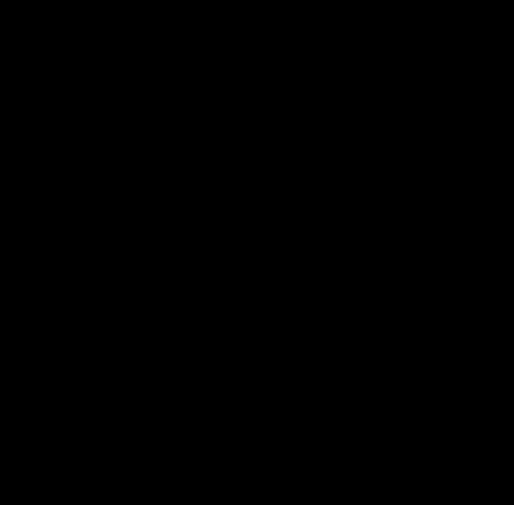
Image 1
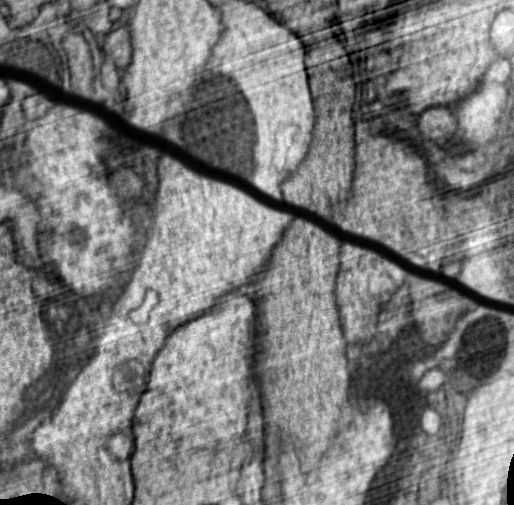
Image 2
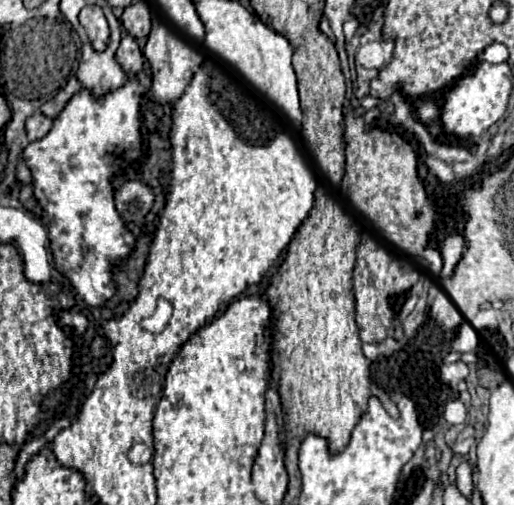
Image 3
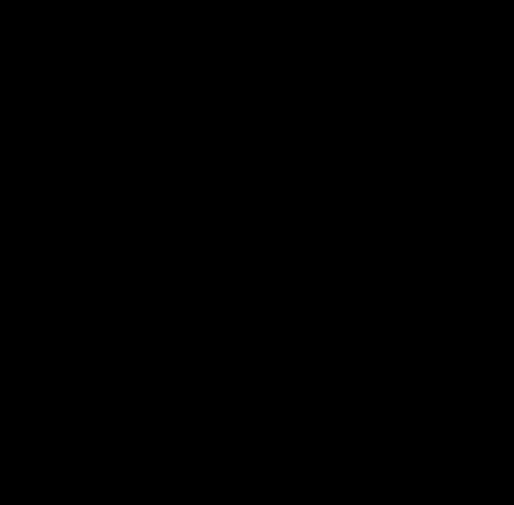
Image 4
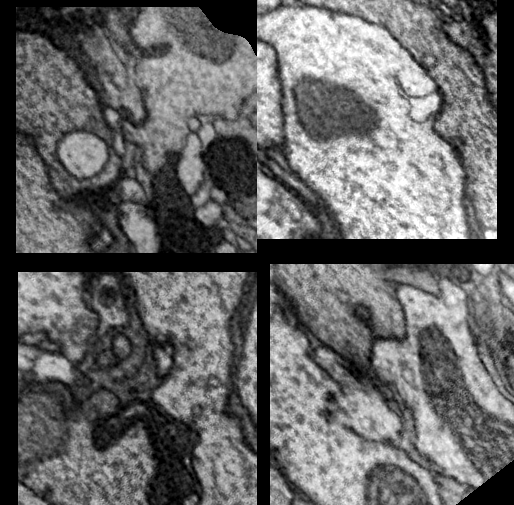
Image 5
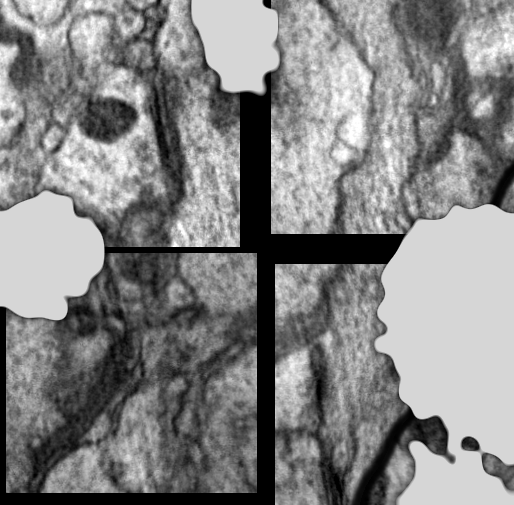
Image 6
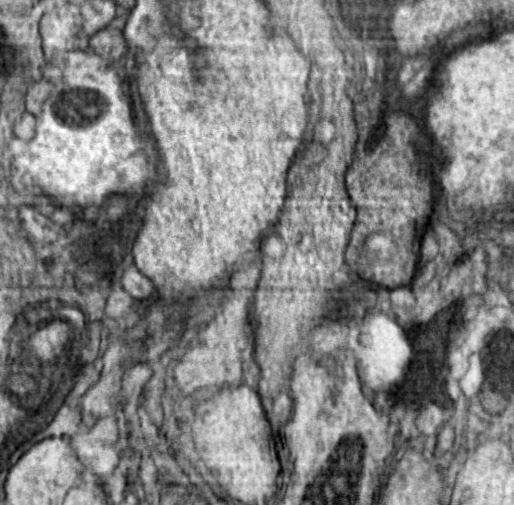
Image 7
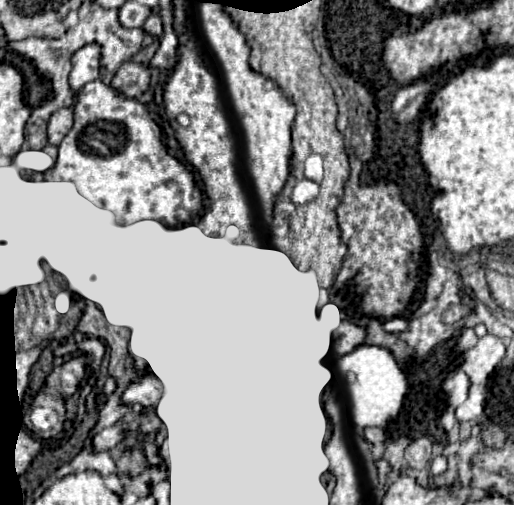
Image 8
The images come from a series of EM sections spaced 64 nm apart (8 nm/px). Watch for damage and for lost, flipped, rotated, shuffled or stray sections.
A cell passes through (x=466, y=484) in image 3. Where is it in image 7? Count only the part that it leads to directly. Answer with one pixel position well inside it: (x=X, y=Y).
(x=446, y=438)

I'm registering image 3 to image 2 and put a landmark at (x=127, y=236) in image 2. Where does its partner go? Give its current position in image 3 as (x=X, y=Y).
(x=137, y=248)

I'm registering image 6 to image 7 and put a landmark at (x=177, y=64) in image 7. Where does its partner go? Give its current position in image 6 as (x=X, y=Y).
(x=204, y=80)

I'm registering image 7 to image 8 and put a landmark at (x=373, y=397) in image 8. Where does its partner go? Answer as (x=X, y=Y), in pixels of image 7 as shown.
(x=382, y=361)

